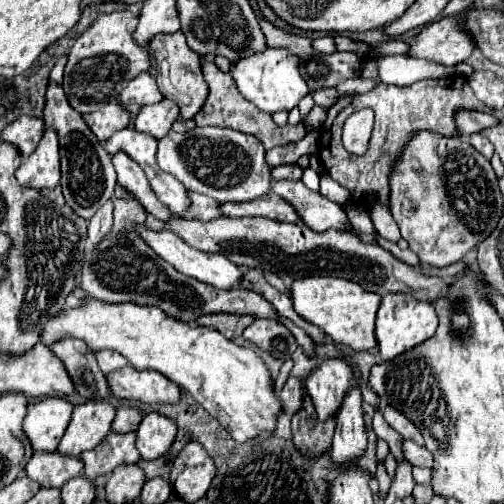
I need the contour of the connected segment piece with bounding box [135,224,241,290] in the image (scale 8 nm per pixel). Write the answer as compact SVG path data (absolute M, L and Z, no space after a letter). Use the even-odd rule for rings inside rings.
M135 224L135 232L139 232L139 238L149 248L153 248L153 252L157 256L161 256L163 260L173 264L185 276L191 276L191 278L195 278L199 282L205 282L205 284L211 284L211 286L215 286L219 290L231 290L241 280L241 270L231 260L227 260L225 256L219 256L219 254L207 254L207 252L199 252L197 248L187 246L187 242L181 236L177 236L173 230L169 230L169 228L163 228L163 230L155 232L147 224Z

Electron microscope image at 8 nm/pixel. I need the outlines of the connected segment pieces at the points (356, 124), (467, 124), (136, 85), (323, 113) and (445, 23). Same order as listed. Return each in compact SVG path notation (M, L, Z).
M365 108L351 114L343 128L343 145L348 152L363 155L368 149L374 125L374 112Z
M461 110L455 116L455 122L457 122L457 128L459 128L459 134L461 136L469 136L473 132L481 132L485 128L491 128L491 126L499 124L499 120L495 116L491 116L491 114L467 112L467 110Z
M149 72L139 74L135 80L131 80L131 84L127 84L127 88L123 88L123 92L119 94L119 102L123 106L129 104L139 104L139 106L147 106L147 104L157 104L163 100L163 94L159 92L155 78Z
M313 106L313 110L309 112L309 116L307 116L305 122L311 124L311 126L315 126L315 128L319 128L325 118L327 118L327 110L321 108L321 106Z
M463 14L447 16L427 24L409 44L407 56L437 62L441 66L457 66L475 50L475 42L463 30Z

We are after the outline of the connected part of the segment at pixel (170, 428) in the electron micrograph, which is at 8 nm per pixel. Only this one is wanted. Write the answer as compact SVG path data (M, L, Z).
M149 412L137 428L137 450L143 460L155 460L171 448L175 436L175 420L159 412Z

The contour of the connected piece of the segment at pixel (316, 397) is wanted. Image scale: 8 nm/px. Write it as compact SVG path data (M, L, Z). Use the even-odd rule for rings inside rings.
M343 358L325 360L307 376L305 388L315 404L315 412L321 422L339 412L343 396L347 396L347 390L353 386L351 378L351 368Z

